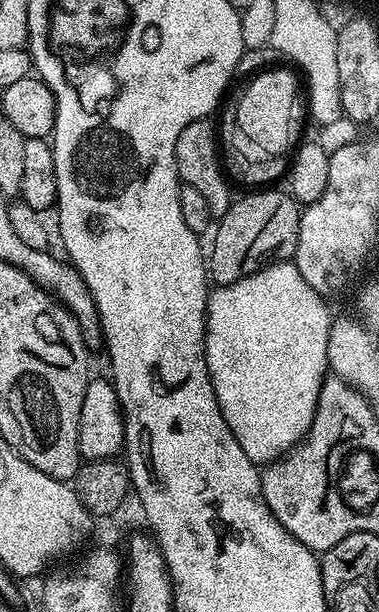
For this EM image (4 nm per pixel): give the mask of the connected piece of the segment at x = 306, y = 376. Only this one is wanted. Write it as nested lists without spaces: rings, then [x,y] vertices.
[[[280,261],[231,285],[219,285],[206,299],[206,366],[232,435],[255,463],[277,461],[305,437],[328,376],[328,335],[332,324],[327,298],[304,281],[290,261]]]

